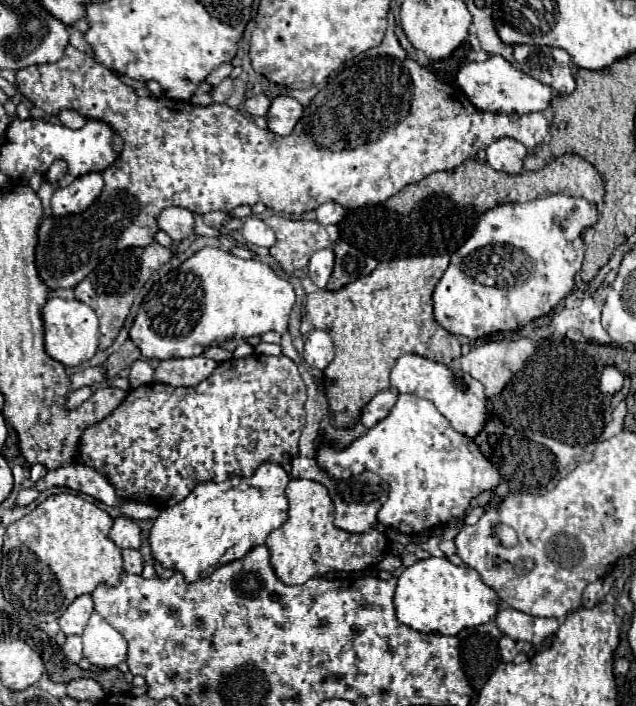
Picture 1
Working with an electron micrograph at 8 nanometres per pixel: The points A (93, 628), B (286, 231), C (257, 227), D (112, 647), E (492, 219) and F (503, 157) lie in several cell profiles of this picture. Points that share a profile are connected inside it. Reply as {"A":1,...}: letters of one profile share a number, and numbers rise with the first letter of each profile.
{"A":1,"B":2,"C":3,"D":1,"E":4,"F":5}

